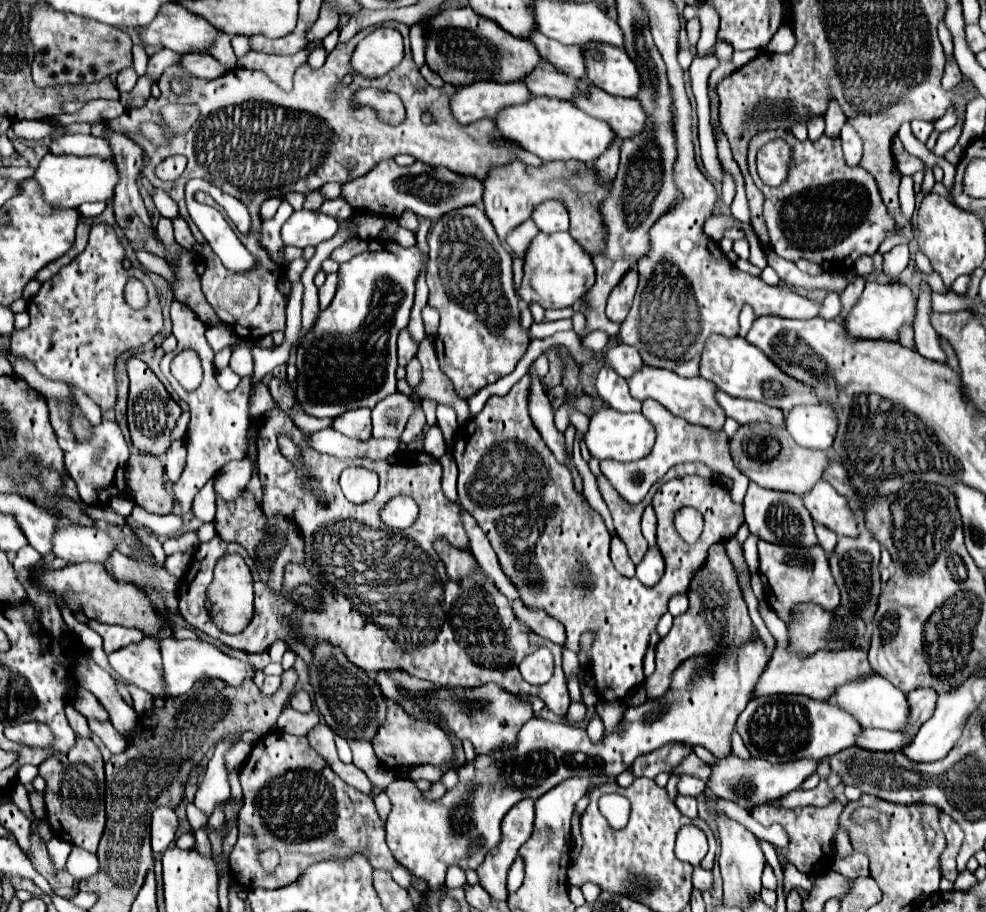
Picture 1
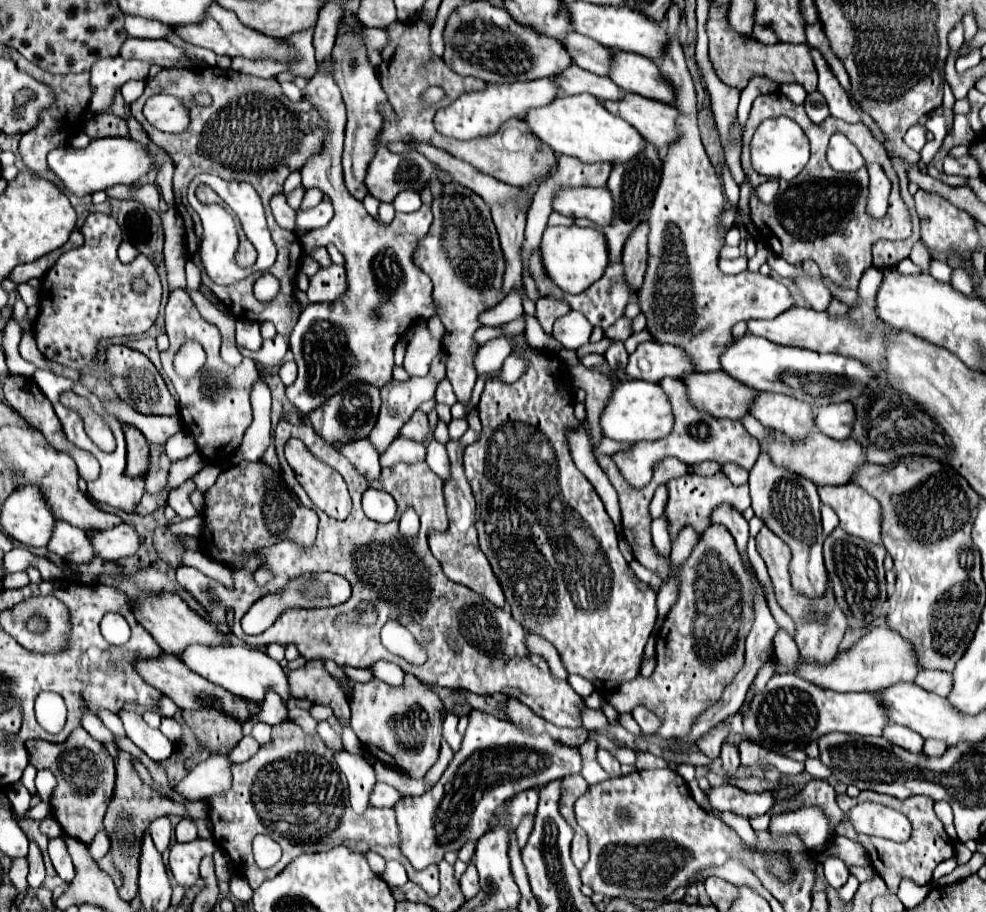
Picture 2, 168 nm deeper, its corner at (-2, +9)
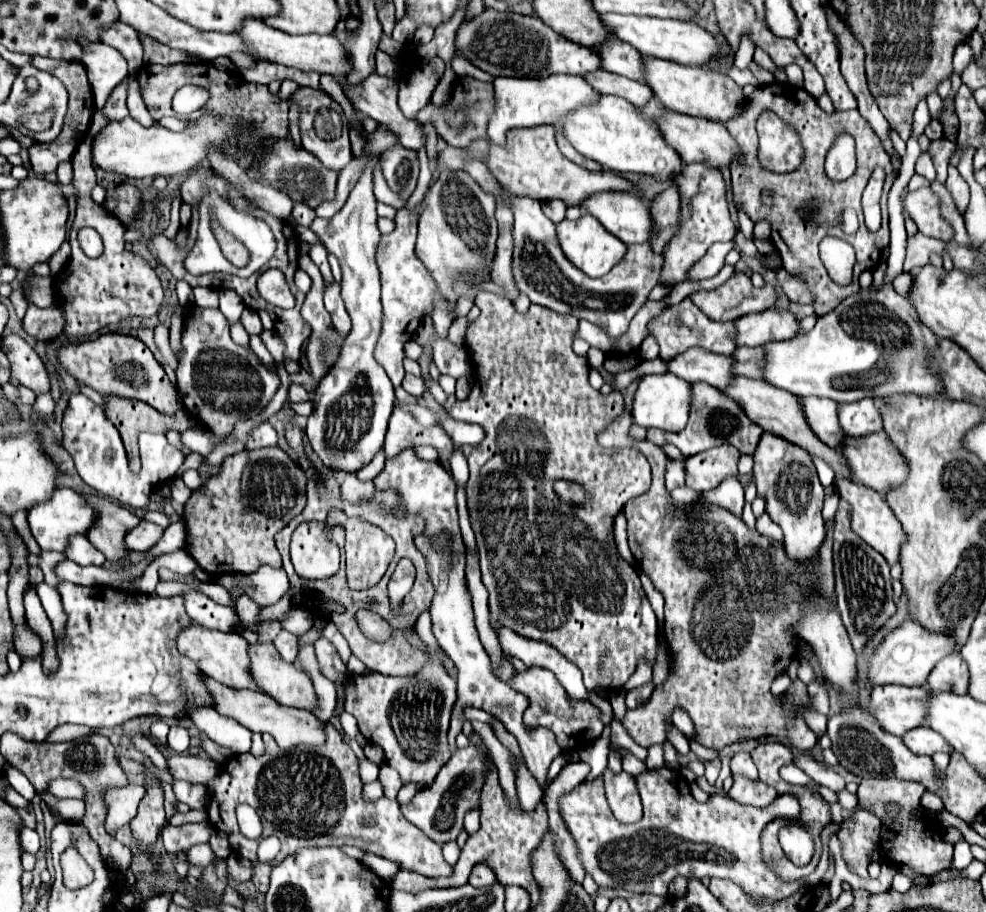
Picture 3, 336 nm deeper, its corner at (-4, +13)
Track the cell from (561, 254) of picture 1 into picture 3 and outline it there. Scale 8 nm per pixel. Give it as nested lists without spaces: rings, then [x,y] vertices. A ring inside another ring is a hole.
[[[584,213],[576,221],[568,221],[568,219],[560,221],[556,225],[556,233],[558,233],[558,241],[560,241],[560,247],[562,247],[564,255],[566,255],[566,259],[570,259],[570,263],[574,263],[574,267],[584,271],[592,279],[606,275],[614,267],[614,263],[618,263],[626,253],[626,245],[618,237],[608,233],[598,223],[598,219],[594,219],[588,213]]]

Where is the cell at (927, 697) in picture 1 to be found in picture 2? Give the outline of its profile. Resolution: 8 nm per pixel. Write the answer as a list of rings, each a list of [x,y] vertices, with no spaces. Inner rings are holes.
[[[920,671],[920,675],[916,677],[916,683],[936,695],[946,697],[952,691],[952,673],[946,671]]]

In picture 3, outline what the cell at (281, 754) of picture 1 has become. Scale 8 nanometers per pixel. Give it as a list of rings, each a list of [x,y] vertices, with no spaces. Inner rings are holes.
[[[326,723],[326,743],[318,747],[298,745],[290,751],[282,751],[272,735],[264,733],[262,737],[264,755],[234,755],[220,767],[218,775],[206,783],[210,801],[218,805],[220,823],[216,827],[228,835],[230,847],[238,857],[252,861],[252,883],[256,891],[266,893],[272,867],[300,847],[354,845],[378,857],[398,861],[402,869],[420,873],[424,877],[446,877],[452,873],[452,865],[448,865],[442,857],[442,847],[422,835],[422,831],[408,819],[404,819],[396,799],[366,801],[362,797],[358,759],[332,723]],[[242,803],[248,803],[258,811],[264,825],[262,837],[276,835],[280,839],[282,849],[272,863],[258,861],[256,847],[260,839],[246,839],[240,833],[236,823],[236,807]]]

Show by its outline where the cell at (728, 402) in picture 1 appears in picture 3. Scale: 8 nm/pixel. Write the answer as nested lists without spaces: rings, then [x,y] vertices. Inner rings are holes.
[[[800,397],[798,403],[814,435],[828,447],[836,447],[844,437],[838,425],[838,415],[836,415],[838,403],[830,399],[822,399],[822,397]]]

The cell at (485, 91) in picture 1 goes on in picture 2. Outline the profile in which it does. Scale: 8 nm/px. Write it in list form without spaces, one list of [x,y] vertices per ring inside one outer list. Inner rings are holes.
[[[540,79],[540,81],[526,81],[502,83],[502,85],[488,85],[484,91],[478,93],[464,93],[452,105],[438,109],[434,127],[438,133],[454,139],[478,139],[494,135],[500,125],[508,119],[522,119],[530,109],[550,105],[560,95],[558,85],[554,79]]]

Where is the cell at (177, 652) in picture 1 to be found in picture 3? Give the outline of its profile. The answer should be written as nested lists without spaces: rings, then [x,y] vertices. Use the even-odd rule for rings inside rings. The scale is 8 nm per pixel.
[[[272,643],[248,645],[248,655],[250,655],[250,677],[254,677],[254,683],[258,683],[260,691],[264,691],[266,695],[270,695],[272,699],[276,699],[278,703],[286,707],[298,707],[298,709],[308,709],[308,711],[314,709],[316,693],[314,693],[308,673],[300,671],[292,663],[286,663]]]

